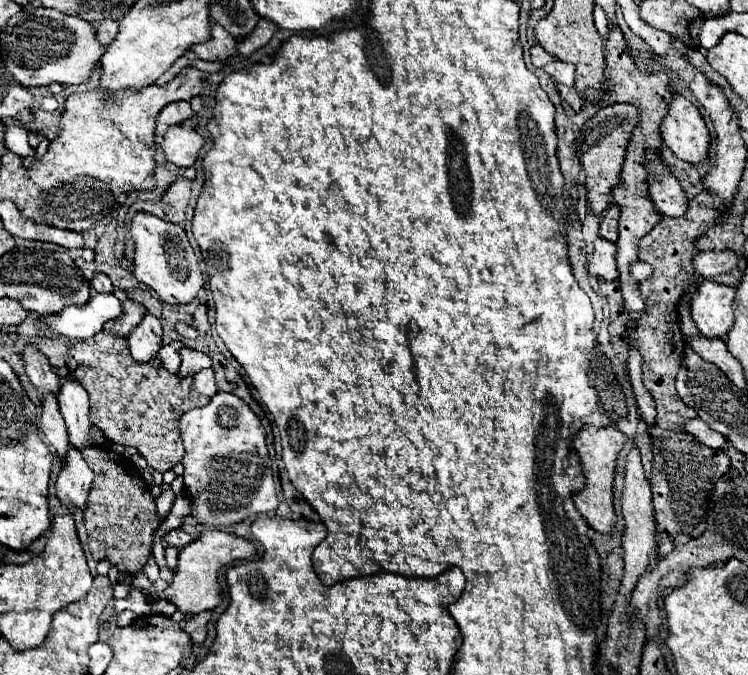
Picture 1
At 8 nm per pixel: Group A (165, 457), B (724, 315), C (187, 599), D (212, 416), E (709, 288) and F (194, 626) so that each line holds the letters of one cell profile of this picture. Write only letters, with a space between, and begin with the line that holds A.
A
B E
C
D
F

